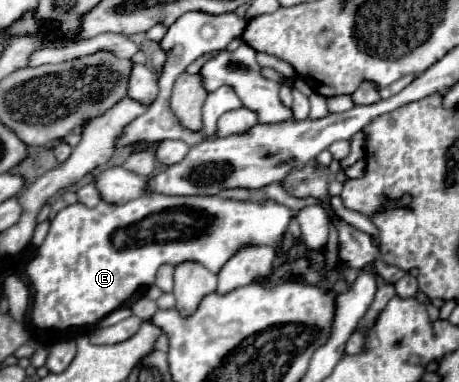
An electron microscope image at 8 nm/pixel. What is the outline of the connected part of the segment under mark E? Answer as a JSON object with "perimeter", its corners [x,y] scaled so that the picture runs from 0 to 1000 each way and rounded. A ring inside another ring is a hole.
{"perimeter":[[[316,508],[264,539],[216,529],[207,545],[159,534],[111,576],[111,602],[85,644],[81,670],[59,691],[59,723],[76,754],[68,838],[81,859],[142,864],[159,853],[203,853],[251,806],[259,806],[303,749],[338,743],[346,696],[394,686],[434,686],[473,717],[490,686],[529,644],[612,644],[630,581],[647,555],[599,524],[490,524],[481,513],[355,513]]]}

